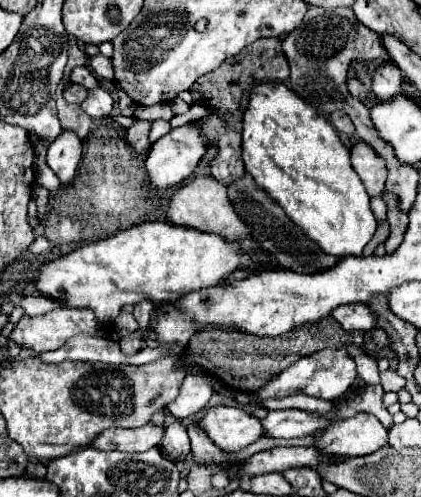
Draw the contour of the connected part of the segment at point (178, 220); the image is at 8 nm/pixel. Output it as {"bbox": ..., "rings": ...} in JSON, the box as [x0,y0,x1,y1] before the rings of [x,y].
{"bbox":[169,176,257,254],"rings":[[[199,176],[197,180],[187,182],[183,188],[179,188],[173,194],[173,198],[169,200],[169,222],[175,224],[175,226],[195,228],[199,232],[219,234],[227,242],[239,242],[241,250],[243,252],[247,250],[249,254],[257,250],[257,242],[253,242],[255,238],[251,236],[251,230],[247,228],[247,224],[233,210],[233,204],[227,196],[227,188],[211,176]]]}

